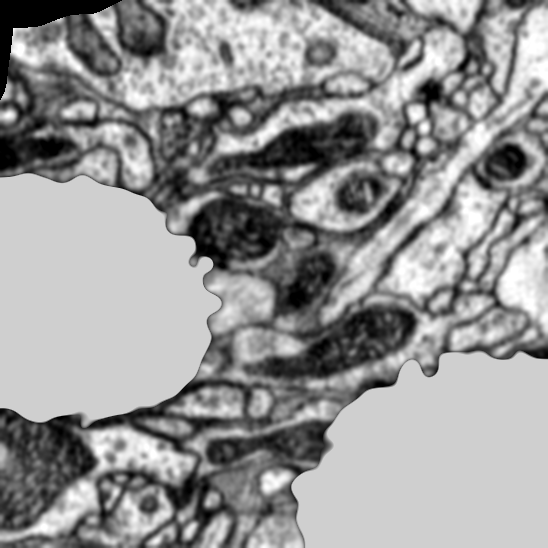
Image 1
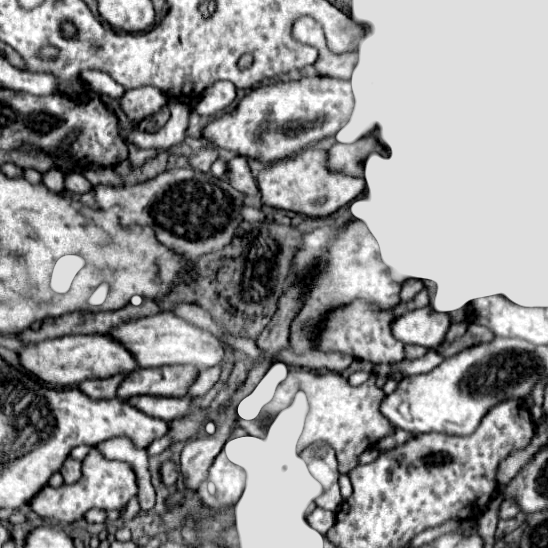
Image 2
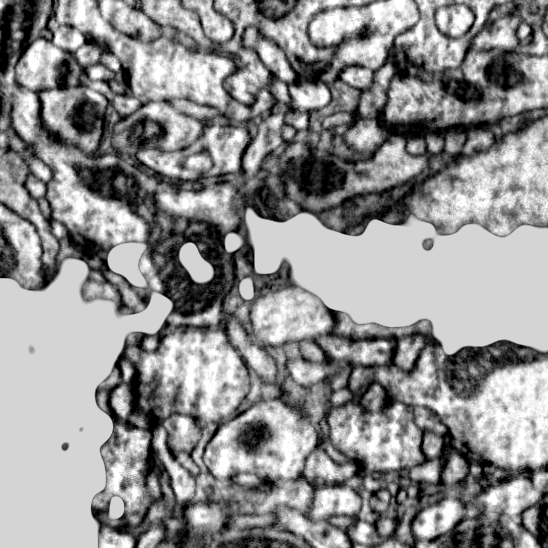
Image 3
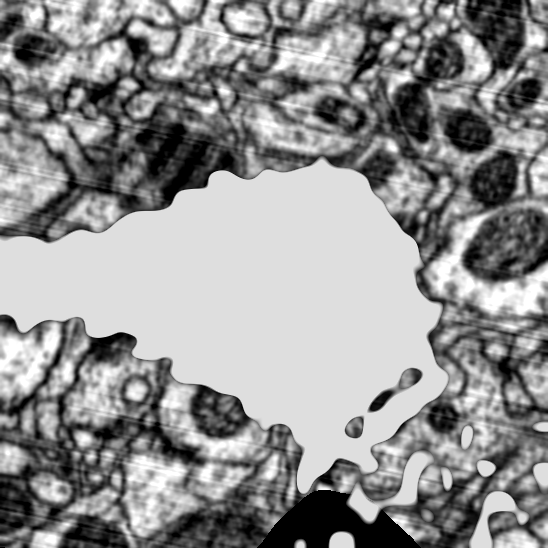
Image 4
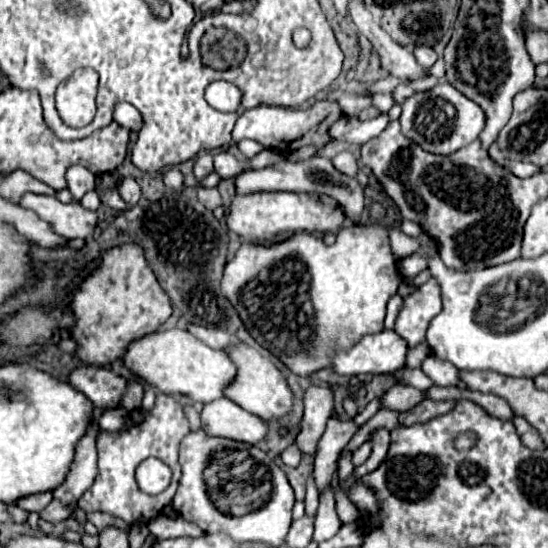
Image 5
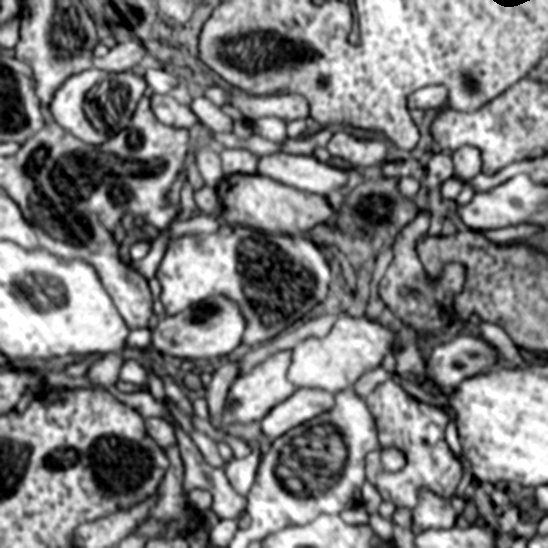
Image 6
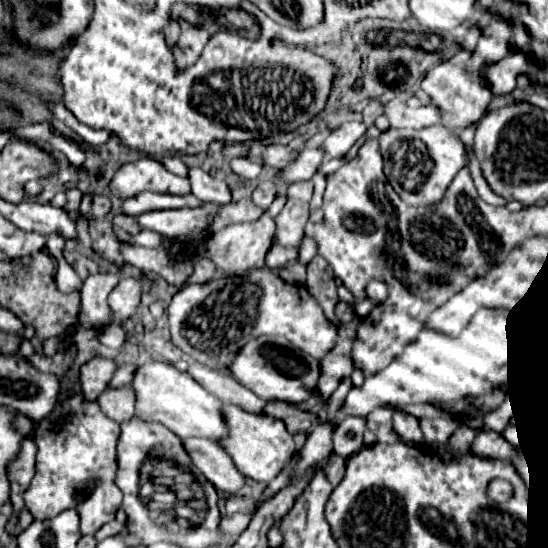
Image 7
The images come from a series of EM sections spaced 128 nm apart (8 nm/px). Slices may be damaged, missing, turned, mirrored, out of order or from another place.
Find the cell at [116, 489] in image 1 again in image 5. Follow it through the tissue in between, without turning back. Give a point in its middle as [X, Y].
[54, 512]

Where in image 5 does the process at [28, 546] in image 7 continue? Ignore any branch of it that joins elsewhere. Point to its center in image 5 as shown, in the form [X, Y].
[113, 540]

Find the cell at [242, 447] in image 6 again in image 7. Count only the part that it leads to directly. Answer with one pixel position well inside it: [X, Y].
[236, 505]

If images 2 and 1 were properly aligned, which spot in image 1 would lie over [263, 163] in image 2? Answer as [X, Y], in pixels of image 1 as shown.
[289, 183]

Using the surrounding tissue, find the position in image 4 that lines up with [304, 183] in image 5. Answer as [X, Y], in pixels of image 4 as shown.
[309, 113]

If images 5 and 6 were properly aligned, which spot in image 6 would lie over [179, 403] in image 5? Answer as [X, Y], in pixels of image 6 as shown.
[365, 389]

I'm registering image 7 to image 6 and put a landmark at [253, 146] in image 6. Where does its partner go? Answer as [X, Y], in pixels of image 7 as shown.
[253, 191]

